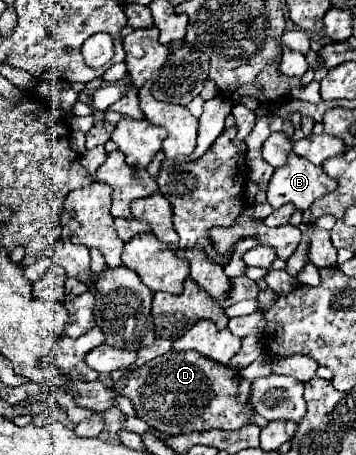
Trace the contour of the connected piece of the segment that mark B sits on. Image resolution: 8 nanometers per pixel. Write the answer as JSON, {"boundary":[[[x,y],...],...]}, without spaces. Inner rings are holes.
{"boundary":[[[290,153],[286,165],[278,167],[268,183],[268,203],[278,209],[284,203],[292,203],[296,209],[306,211],[318,197],[330,193],[336,181],[328,177],[322,167],[304,161],[296,153]]]}

